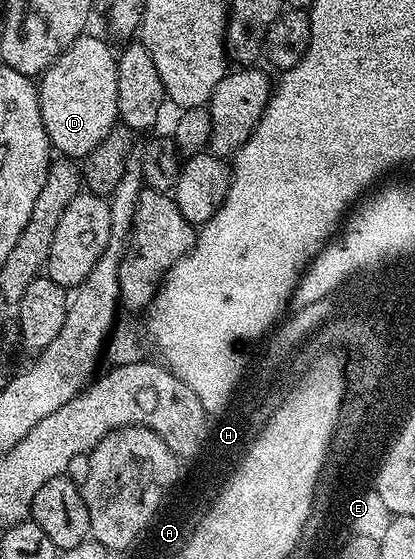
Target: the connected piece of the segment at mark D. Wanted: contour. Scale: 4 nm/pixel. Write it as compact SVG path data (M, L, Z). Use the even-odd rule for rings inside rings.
M84 33L76 41L72 41L70 47L62 50L62 54L53 63L51 67L47 67L40 76L40 82L37 84L38 100L40 101L40 113L44 121L44 129L50 138L50 146L59 156L69 157L75 161L80 161L85 154L92 153L92 149L96 149L96 145L100 145L100 141L104 141L104 137L108 137L108 133L119 122L118 117L118 55L113 51L108 44L102 39L97 39L96 36L90 33Z

